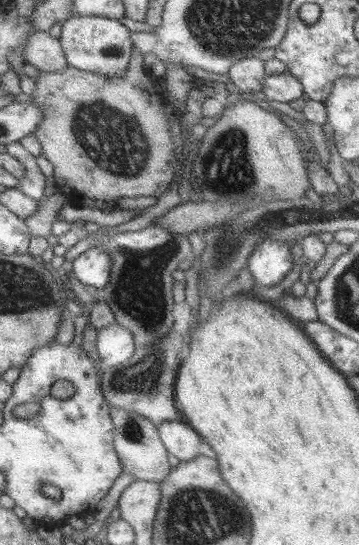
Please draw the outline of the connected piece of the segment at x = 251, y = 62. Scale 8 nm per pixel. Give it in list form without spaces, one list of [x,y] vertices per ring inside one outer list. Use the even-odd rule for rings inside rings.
[[[248,57],[237,60],[227,72],[232,79],[233,90],[240,93],[257,94],[263,89],[267,78],[265,61],[259,57]]]

